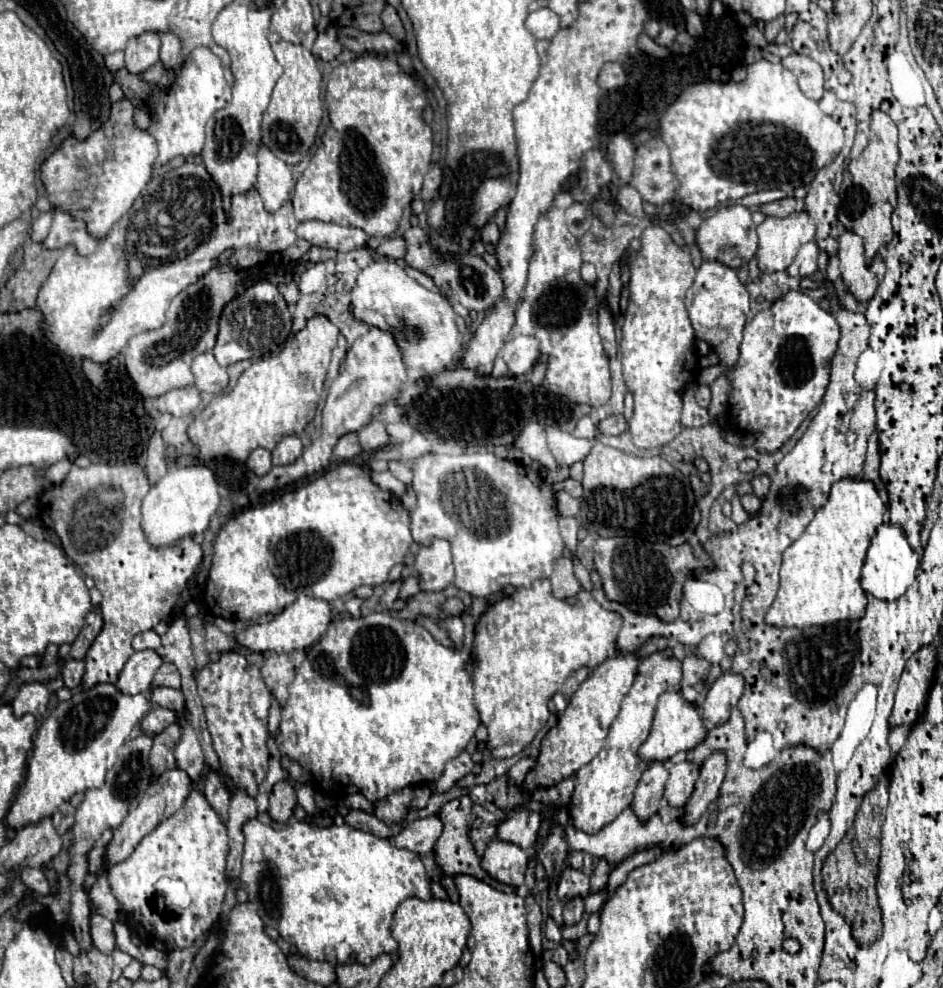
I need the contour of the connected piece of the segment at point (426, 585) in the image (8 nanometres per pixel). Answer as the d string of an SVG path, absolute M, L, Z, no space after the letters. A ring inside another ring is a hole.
M436 540L430 546L422 546L416 554L414 570L418 572L422 592L442 592L454 580L450 544L446 540Z

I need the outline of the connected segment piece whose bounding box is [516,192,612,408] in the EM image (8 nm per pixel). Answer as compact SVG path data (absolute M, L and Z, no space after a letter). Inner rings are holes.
M568 192L556 196L554 206L536 224L534 258L530 262L526 294L516 310L516 330L540 340L540 352L548 356L542 386L574 404L602 406L610 400L608 356L598 334L598 298L592 284L580 278L580 248L564 222L564 210L574 198Z

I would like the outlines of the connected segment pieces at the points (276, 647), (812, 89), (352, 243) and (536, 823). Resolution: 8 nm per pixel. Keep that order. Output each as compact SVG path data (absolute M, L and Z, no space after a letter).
M298 596L298 600L290 606L286 606L280 614L272 616L270 620L264 620L260 624L252 624L244 630L238 632L238 636L234 638L236 644L240 644L246 650L252 652L292 652L292 650L304 650L308 646L312 646L314 642L318 642L322 638L322 634L328 630L330 626L330 604L326 600L314 600L308 596Z
M790 54L782 58L782 66L786 66L798 80L800 90L812 98L820 100L824 94L824 74L820 64L816 64L812 58L802 56L802 54Z
M308 220L302 222L296 228L296 234L314 246L328 246L336 252L348 252L366 246L368 234L358 228L340 226L332 222L320 222L320 220Z
M516 810L510 814L508 820L498 824L498 838L528 850L536 842L538 828L540 828L540 814L538 812Z

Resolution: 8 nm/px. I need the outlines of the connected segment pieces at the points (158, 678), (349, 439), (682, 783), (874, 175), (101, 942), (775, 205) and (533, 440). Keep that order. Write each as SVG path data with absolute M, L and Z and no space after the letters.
M162 664L158 670L156 670L156 676L152 680L152 688L158 688L158 686L168 686L168 688L180 688L180 672L174 664Z
M350 432L350 434L344 434L336 448L334 448L334 456L346 460L346 458L354 458L356 454L360 454L360 446L358 446L358 436L356 432Z
M688 760L670 768L670 778L664 788L664 798L672 808L684 808L686 800L690 798L700 768Z
M876 110L870 122L870 142L864 148L864 152L848 166L852 182L846 182L842 186L842 206L838 208L838 220L846 230L858 234L864 240L864 254L868 264L874 260L880 248L892 240L890 214L896 208L894 168L900 156L896 142L898 142L896 124L890 120L886 112Z
M92 914L92 920L90 920L90 932L92 932L92 940L94 940L94 946L104 952L104 954L112 954L114 948L116 948L116 938L114 938L114 924L100 916L100 914Z
M784 198L784 200L776 200L776 202L768 202L760 206L760 212L766 216L790 216L792 212L796 212L796 200L794 198Z
M528 424L524 428L524 432L520 432L520 436L516 436L516 440L508 446L514 446L518 450L522 450L524 454L530 454L532 460L540 462L542 466L546 466L548 470L556 470L556 462L554 456L550 454L546 440L544 440L544 426L542 424Z

